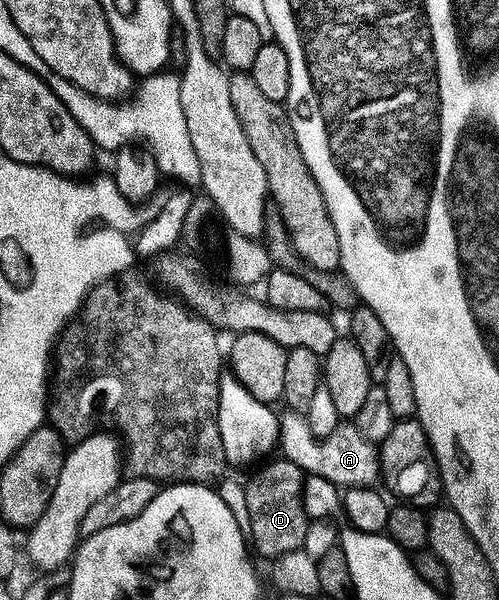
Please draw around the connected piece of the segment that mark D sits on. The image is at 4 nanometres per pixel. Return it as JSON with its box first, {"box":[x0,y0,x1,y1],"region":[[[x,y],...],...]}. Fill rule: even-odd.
{"box":[246,458,311,560],"region":[[[286,458],[268,463],[250,483],[246,485],[247,510],[251,518],[251,542],[258,552],[269,560],[276,560],[285,553],[300,552],[305,547],[311,517],[304,510],[303,490],[306,473]]]}

